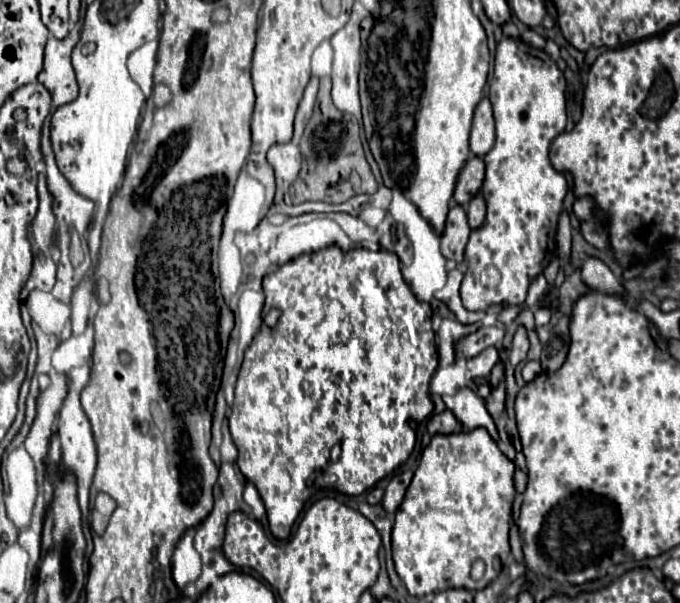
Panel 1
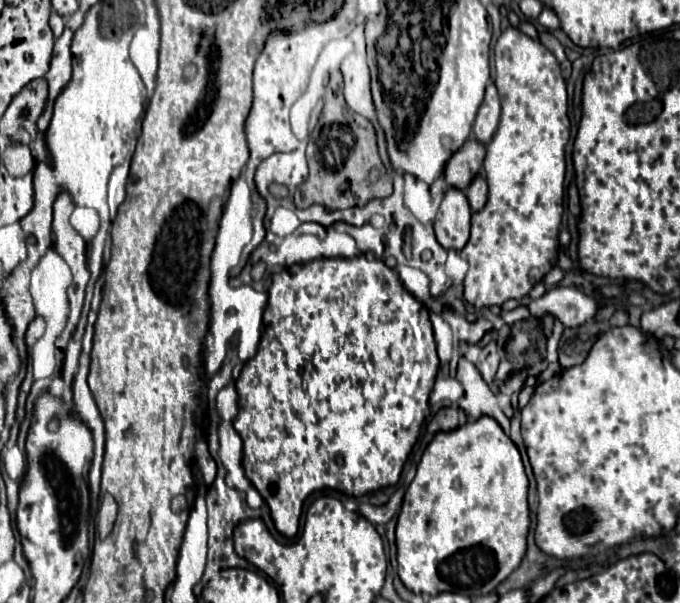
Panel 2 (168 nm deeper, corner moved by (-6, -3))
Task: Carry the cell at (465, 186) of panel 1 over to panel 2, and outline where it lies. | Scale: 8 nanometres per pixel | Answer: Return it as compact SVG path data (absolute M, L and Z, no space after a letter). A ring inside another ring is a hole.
M474 138L468 140L468 144L464 144L464 148L460 148L460 152L456 152L456 156L452 156L452 160L448 162L444 182L450 188L466 190L482 170L484 156L486 156L486 146L476 144Z

